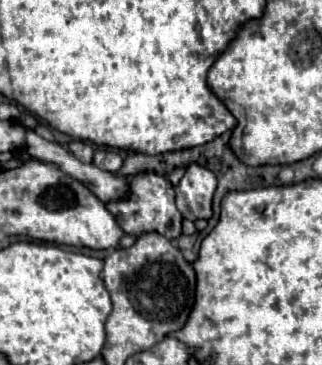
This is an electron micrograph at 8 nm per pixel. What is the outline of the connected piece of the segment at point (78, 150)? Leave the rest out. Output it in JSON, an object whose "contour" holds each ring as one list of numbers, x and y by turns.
{"contour":[[72,140,72,142,68,144,68,148,70,148,70,152,72,152,78,160,82,160,82,162,86,162,86,164,92,162,92,156,94,156,92,144,82,142,82,140]]}

